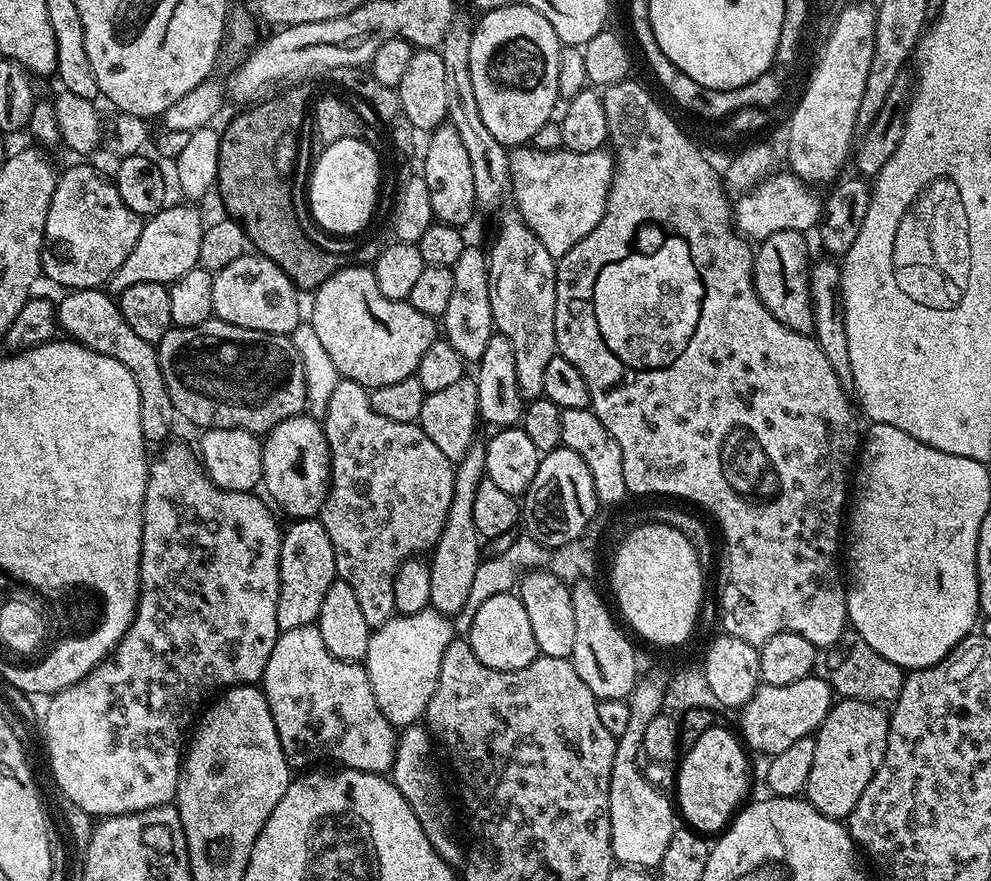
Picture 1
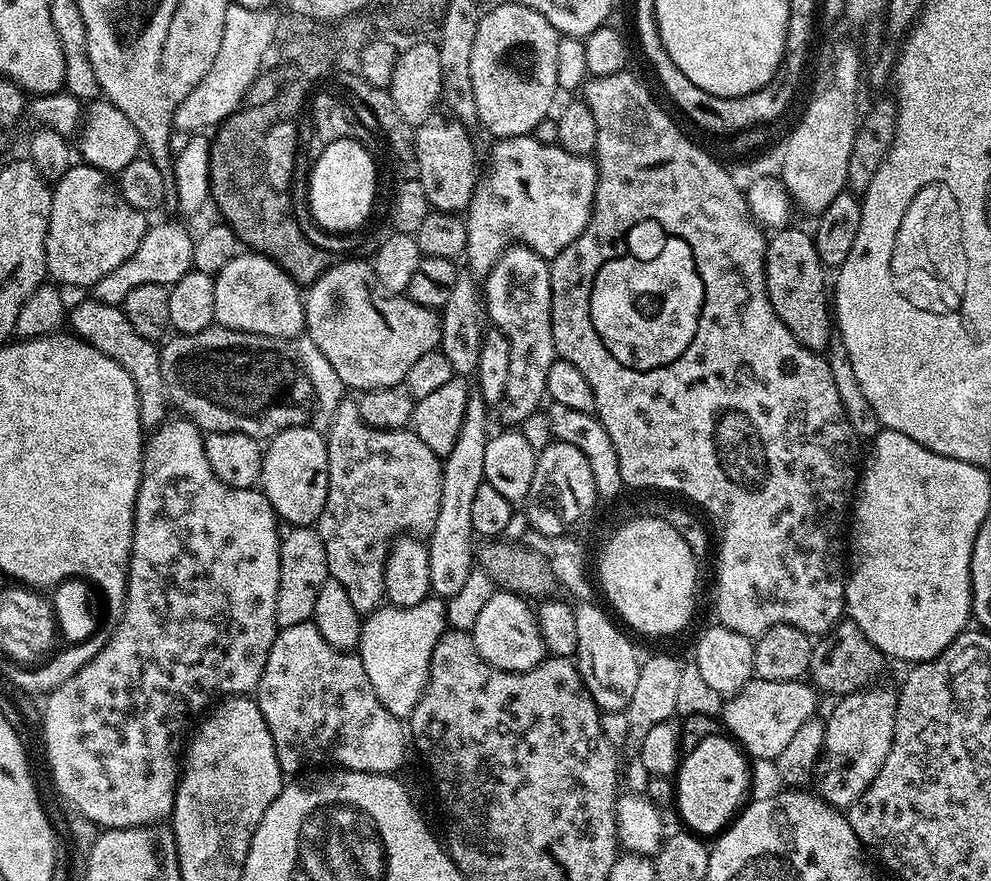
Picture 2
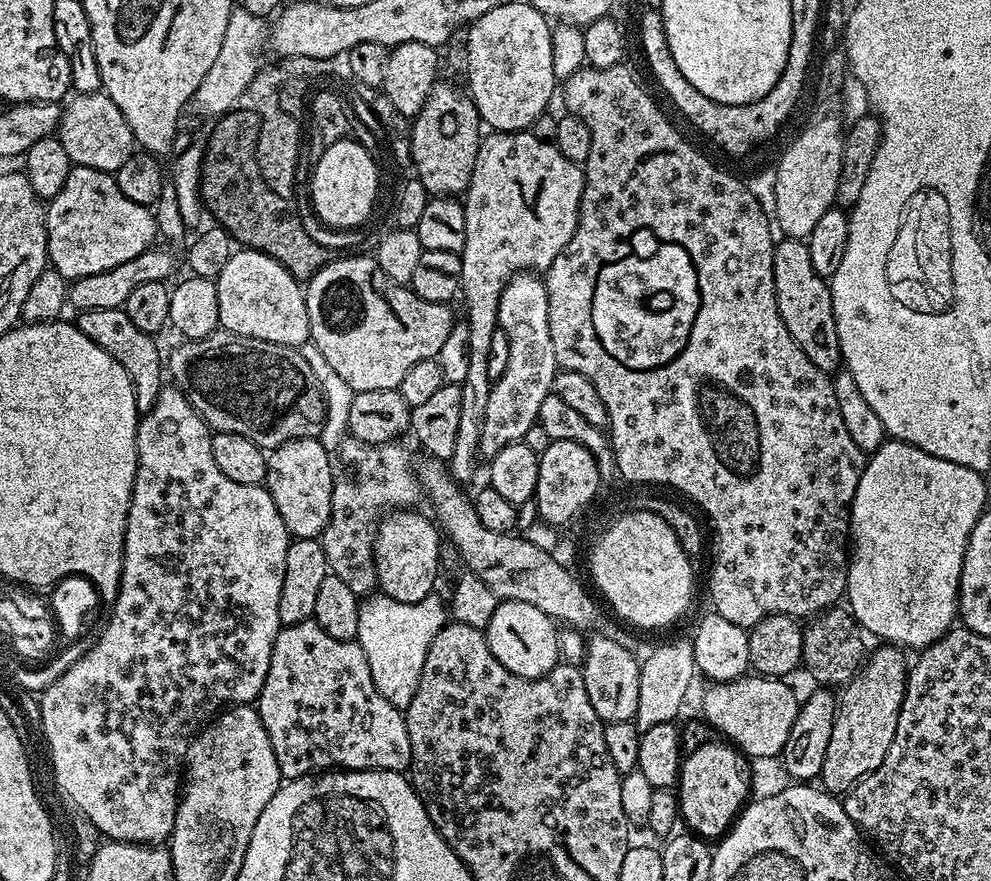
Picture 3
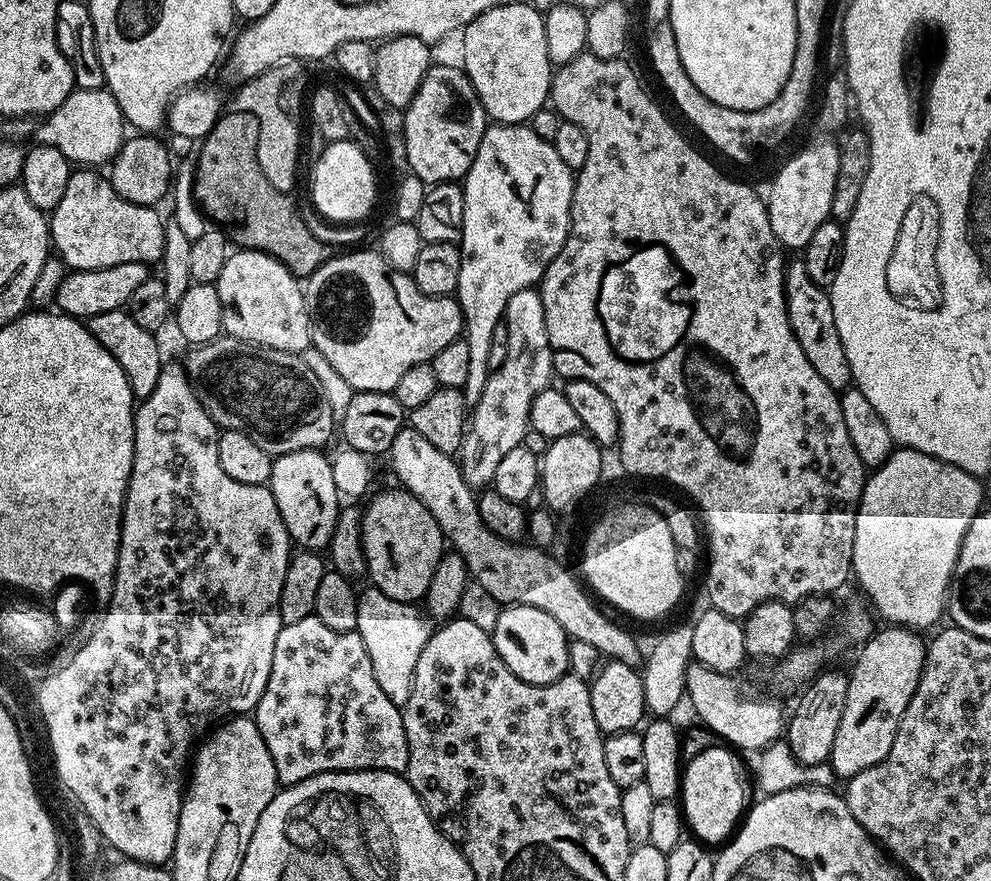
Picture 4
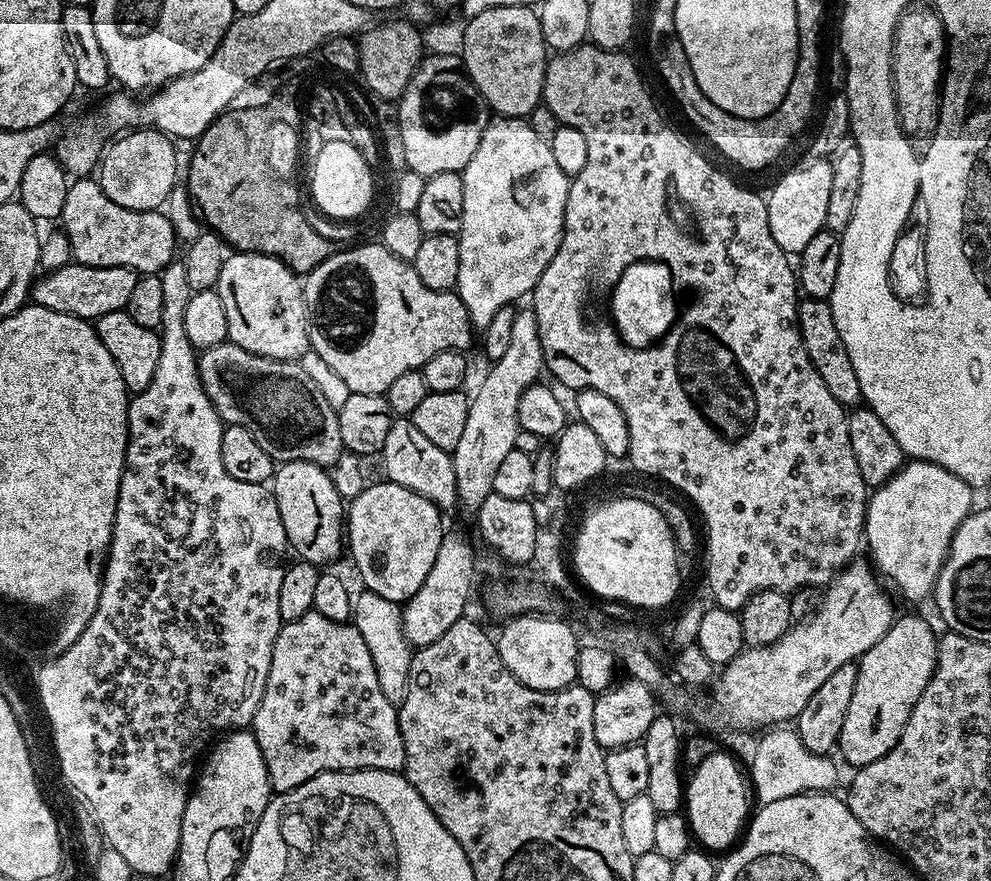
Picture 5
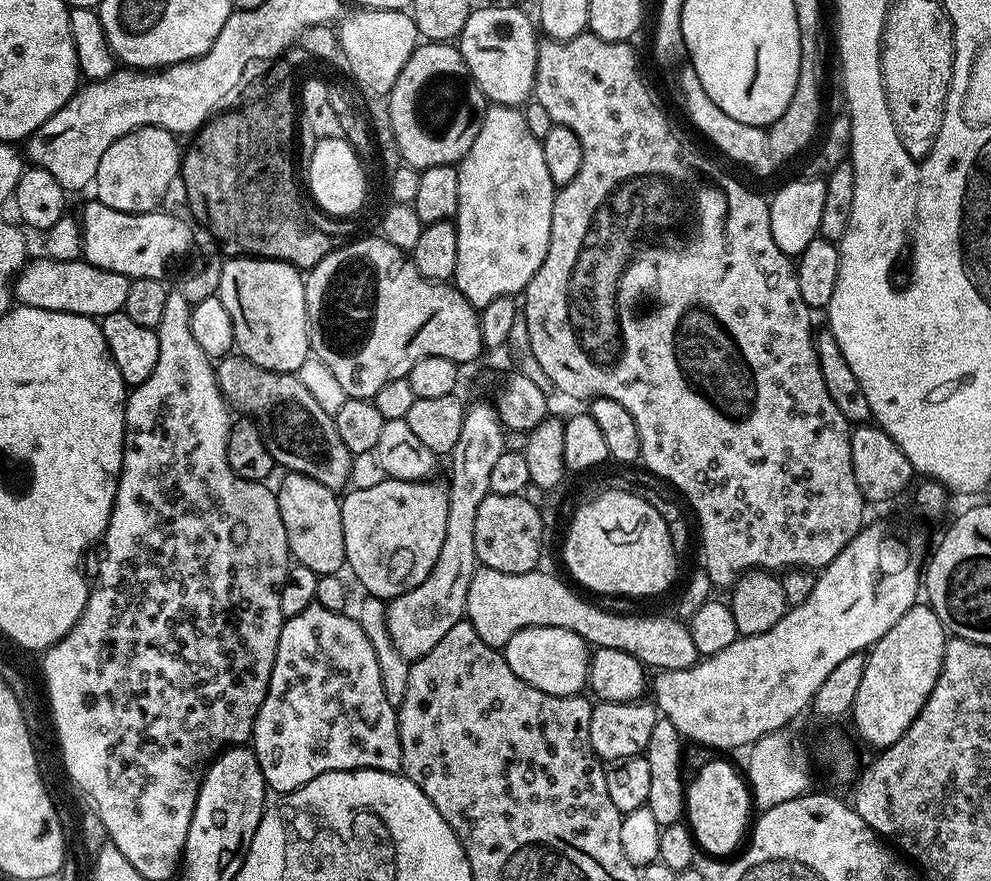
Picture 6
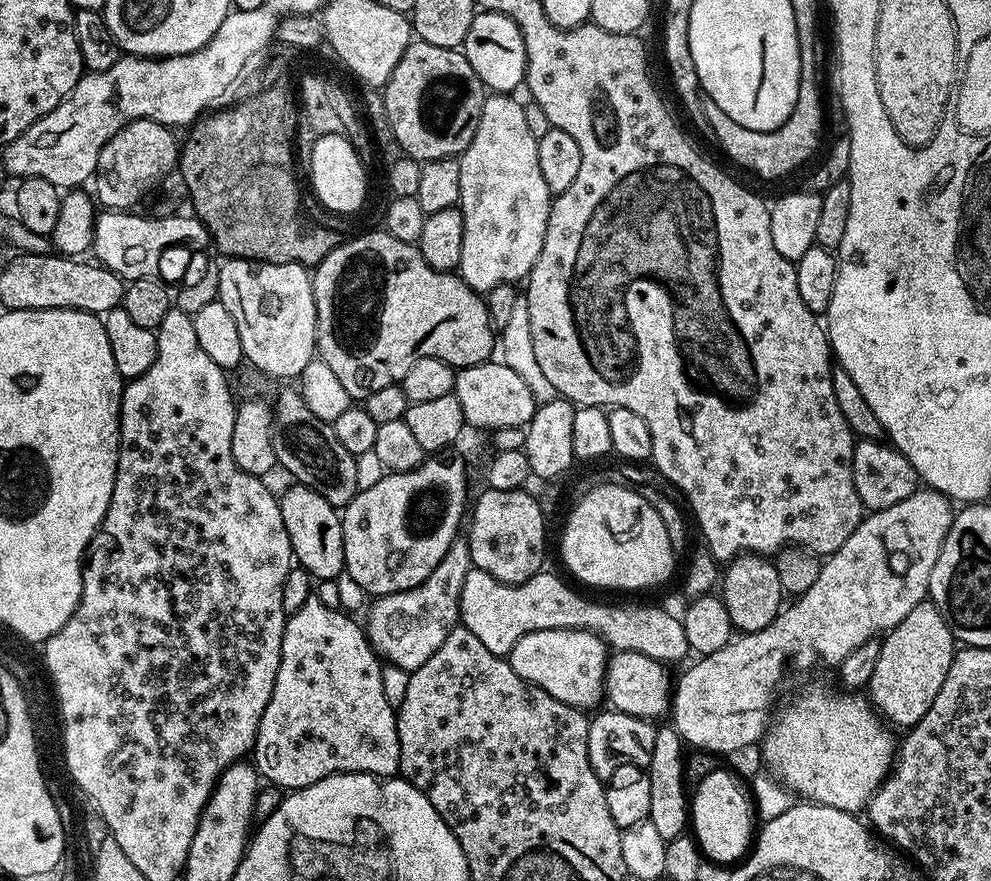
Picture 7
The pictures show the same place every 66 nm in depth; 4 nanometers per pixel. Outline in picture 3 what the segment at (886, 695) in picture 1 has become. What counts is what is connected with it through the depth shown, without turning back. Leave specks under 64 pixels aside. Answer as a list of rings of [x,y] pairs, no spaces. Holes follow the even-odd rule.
[[[844,606],[825,608],[823,612],[811,617],[804,628],[802,642],[803,671],[808,671],[820,686],[843,686],[860,671],[865,659],[862,629]]]

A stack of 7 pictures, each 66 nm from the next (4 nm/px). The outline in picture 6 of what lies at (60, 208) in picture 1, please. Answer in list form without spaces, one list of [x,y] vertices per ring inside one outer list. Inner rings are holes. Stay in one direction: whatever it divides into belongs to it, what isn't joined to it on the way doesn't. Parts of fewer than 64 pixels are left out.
[[[89,199],[78,219],[82,230],[83,259],[102,270],[114,270],[134,281],[138,278],[158,278],[172,250],[188,252],[192,248],[193,225],[165,210],[155,212],[119,212],[100,200]]]

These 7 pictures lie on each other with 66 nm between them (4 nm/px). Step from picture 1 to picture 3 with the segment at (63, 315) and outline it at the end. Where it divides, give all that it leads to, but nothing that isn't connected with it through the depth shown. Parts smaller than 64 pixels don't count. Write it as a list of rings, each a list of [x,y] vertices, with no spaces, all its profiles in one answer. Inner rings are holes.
[[[123,308],[86,310],[80,312],[77,317],[74,320],[76,328],[82,330],[82,334],[86,334],[86,338],[90,338],[90,342],[102,346],[102,350],[106,350],[106,354],[110,354],[110,358],[114,358],[114,362],[118,362],[118,366],[122,366],[122,370],[126,370],[136,391],[137,413],[149,412],[154,406],[154,402],[158,402],[158,394],[166,380],[166,364],[162,359],[162,352],[160,356],[159,346],[156,345],[157,337],[153,333],[138,330],[138,326],[134,326],[134,322],[130,322],[130,318],[125,314]]]

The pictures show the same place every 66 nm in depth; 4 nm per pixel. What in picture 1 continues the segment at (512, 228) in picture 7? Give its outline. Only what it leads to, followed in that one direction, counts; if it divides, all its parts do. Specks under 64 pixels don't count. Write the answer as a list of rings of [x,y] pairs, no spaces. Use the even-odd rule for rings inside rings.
[[[516,146],[511,149],[508,162],[514,207],[552,256],[566,255],[582,242],[582,238],[586,238],[586,234],[590,234],[590,230],[594,230],[594,226],[598,226],[598,222],[602,222],[612,186],[614,157],[611,151],[578,154],[567,150],[543,152],[531,146]],[[473,442],[470,450],[455,465],[454,498],[450,502],[450,514],[446,514],[446,526],[436,547],[430,553],[430,605],[442,615],[452,618],[462,611],[469,597],[470,585],[482,561],[482,537],[474,526],[474,494],[486,477],[486,450],[484,444]]]

